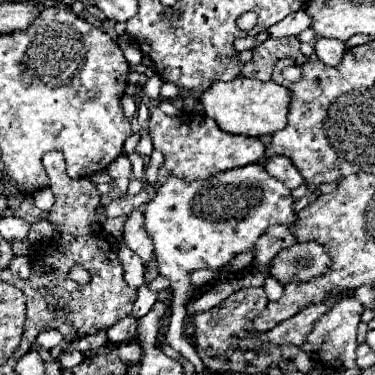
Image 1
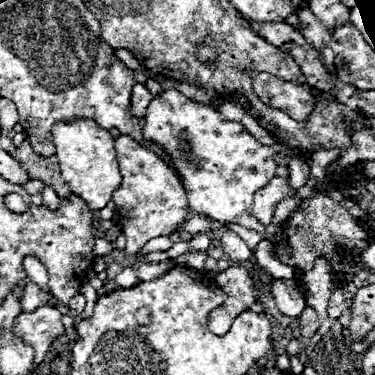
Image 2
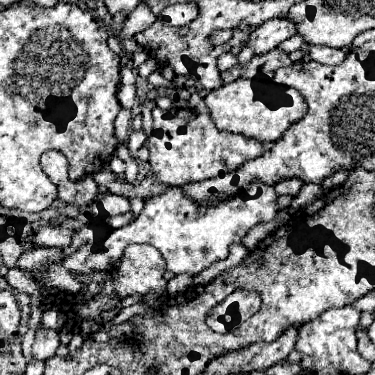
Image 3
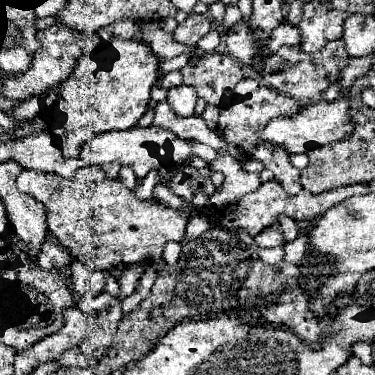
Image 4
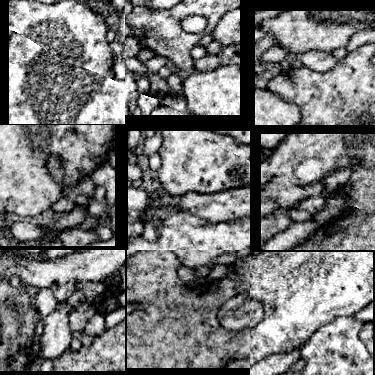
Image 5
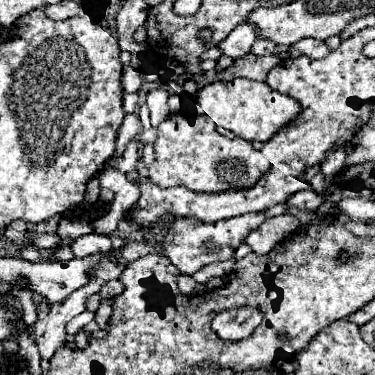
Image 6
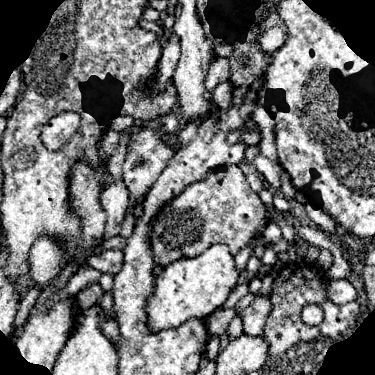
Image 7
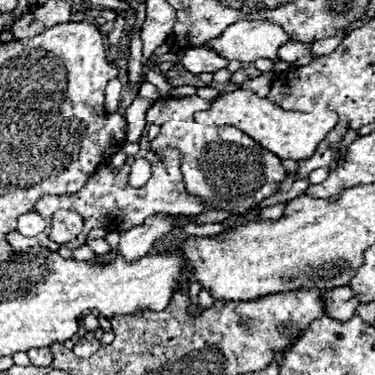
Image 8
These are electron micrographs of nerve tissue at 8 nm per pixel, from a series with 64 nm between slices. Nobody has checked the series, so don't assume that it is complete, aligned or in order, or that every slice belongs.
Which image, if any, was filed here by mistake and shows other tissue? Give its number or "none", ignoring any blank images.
4

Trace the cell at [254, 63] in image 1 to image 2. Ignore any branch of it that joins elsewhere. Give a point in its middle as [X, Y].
[48, 169]

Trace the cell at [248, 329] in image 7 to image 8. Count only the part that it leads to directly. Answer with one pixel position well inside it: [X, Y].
[202, 60]

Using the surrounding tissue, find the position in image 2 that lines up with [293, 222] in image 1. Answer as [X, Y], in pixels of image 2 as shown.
[176, 77]

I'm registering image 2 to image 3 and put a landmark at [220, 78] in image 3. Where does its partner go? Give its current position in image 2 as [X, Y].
[74, 202]

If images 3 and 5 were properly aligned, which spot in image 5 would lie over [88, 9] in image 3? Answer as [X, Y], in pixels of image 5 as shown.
[85, 2]

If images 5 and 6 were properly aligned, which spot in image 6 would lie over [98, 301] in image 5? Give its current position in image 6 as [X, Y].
[96, 306]

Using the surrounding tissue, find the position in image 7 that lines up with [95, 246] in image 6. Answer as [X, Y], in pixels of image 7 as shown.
[216, 77]

